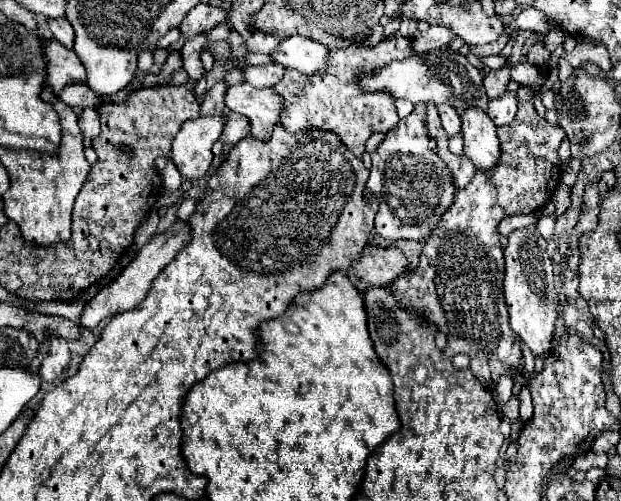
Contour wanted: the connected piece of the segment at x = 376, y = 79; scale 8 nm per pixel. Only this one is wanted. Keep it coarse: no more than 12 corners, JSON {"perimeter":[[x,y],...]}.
{"perimeter":[[459,53],[393,61],[361,77],[413,105],[487,111],[483,75]]}

